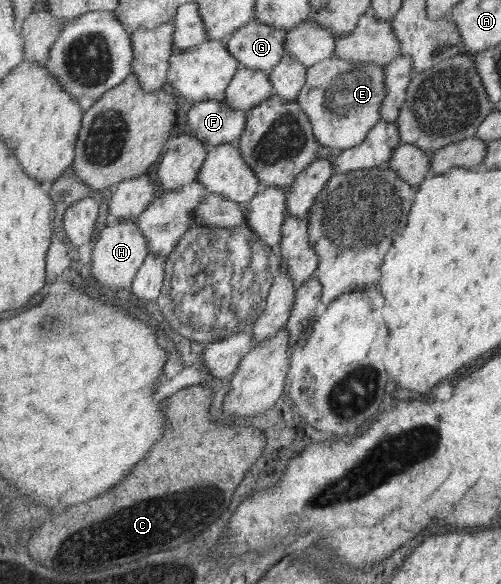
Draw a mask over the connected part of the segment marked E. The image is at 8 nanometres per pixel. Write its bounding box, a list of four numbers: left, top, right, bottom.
[297,55,387,152]

